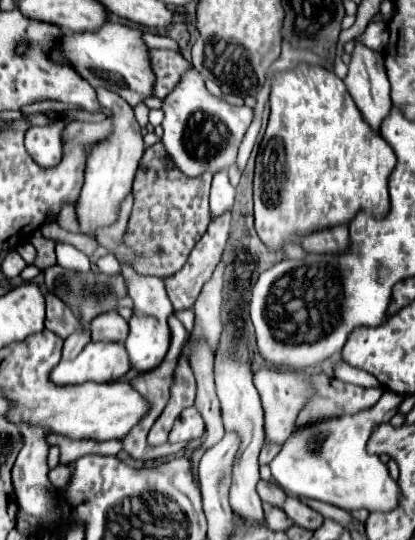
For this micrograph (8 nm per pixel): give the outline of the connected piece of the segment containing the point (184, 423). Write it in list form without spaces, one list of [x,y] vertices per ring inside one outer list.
[[[186,407],[174,421],[168,441],[170,443],[188,441],[188,439],[198,439],[202,435],[204,435],[204,421],[202,421],[200,413],[194,407]]]

